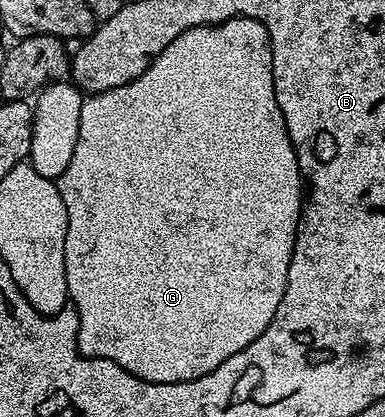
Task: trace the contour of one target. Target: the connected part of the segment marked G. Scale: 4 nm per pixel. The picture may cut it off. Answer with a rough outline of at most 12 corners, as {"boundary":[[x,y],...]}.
{"boundary":[[265,26],[88,95],[82,356],[196,380],[281,306],[305,181]]}

